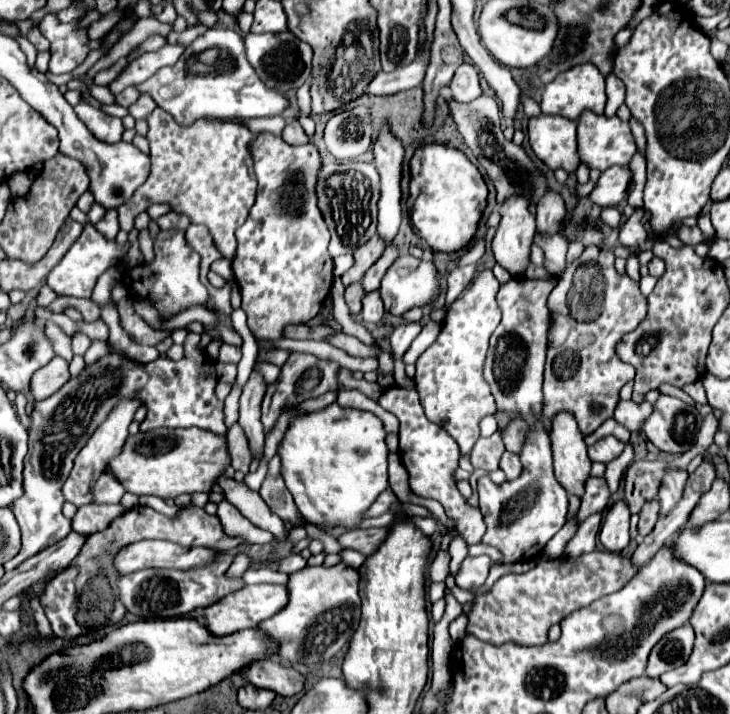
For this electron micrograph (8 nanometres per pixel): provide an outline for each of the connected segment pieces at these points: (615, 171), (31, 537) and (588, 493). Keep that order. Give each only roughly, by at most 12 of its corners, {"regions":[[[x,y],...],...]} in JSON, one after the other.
{"regions":[[[629,166],[605,170],[591,200],[617,206],[631,184]],[[187,334],[179,362],[109,348],[29,414],[21,550],[63,540],[63,484],[123,398],[141,432],[225,434],[217,370]],[[587,478],[577,512],[577,526],[607,506],[603,478]]]}

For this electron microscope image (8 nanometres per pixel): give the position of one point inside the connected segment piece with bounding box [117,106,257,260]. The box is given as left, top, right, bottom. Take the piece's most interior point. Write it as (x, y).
(203, 171)

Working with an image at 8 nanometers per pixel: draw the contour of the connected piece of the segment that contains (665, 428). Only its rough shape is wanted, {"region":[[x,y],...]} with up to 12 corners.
{"region":[[661,394],[641,430],[659,450],[683,454],[703,416]]}

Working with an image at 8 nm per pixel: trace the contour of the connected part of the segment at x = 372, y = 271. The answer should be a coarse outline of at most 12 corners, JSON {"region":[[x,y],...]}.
{"region":[[393,244],[367,270],[363,282],[365,292],[379,290],[387,268],[399,256]]}

